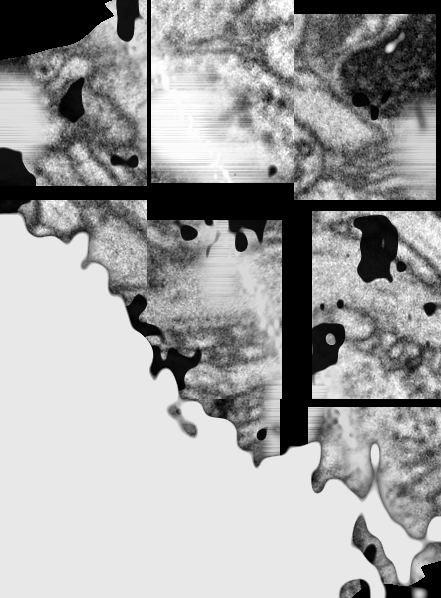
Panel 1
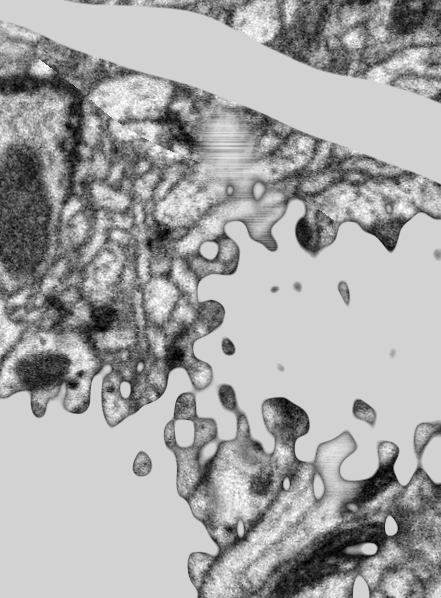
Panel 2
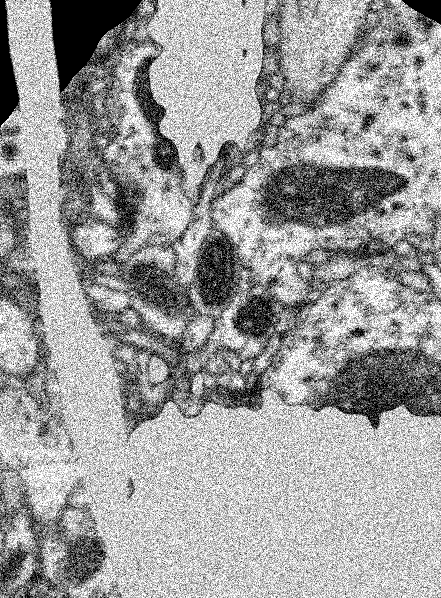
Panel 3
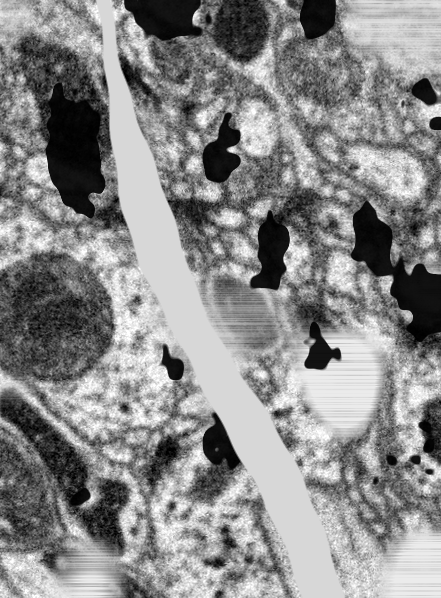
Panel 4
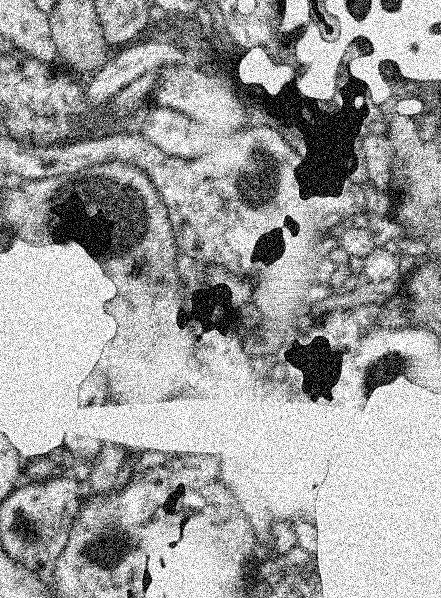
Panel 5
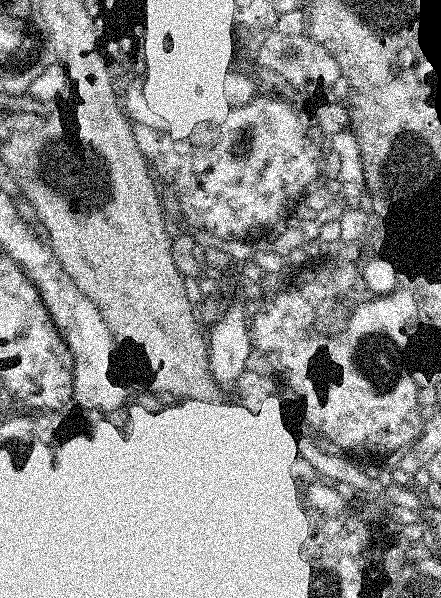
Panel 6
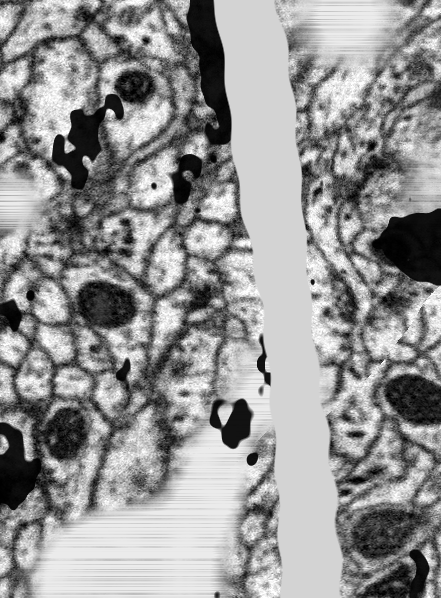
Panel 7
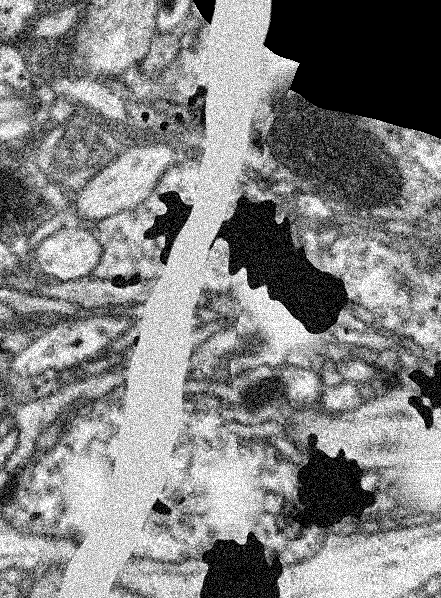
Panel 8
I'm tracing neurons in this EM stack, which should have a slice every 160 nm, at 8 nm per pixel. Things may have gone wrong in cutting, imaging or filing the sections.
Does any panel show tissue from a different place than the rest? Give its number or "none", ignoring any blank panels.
7

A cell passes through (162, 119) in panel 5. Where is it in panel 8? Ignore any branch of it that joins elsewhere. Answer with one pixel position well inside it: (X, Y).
(67, 255)

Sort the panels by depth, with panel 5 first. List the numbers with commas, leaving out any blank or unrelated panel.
5, 6, 1, 8, 2, 4, 3

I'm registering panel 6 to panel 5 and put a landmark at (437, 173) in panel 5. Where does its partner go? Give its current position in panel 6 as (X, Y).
(412, 131)

